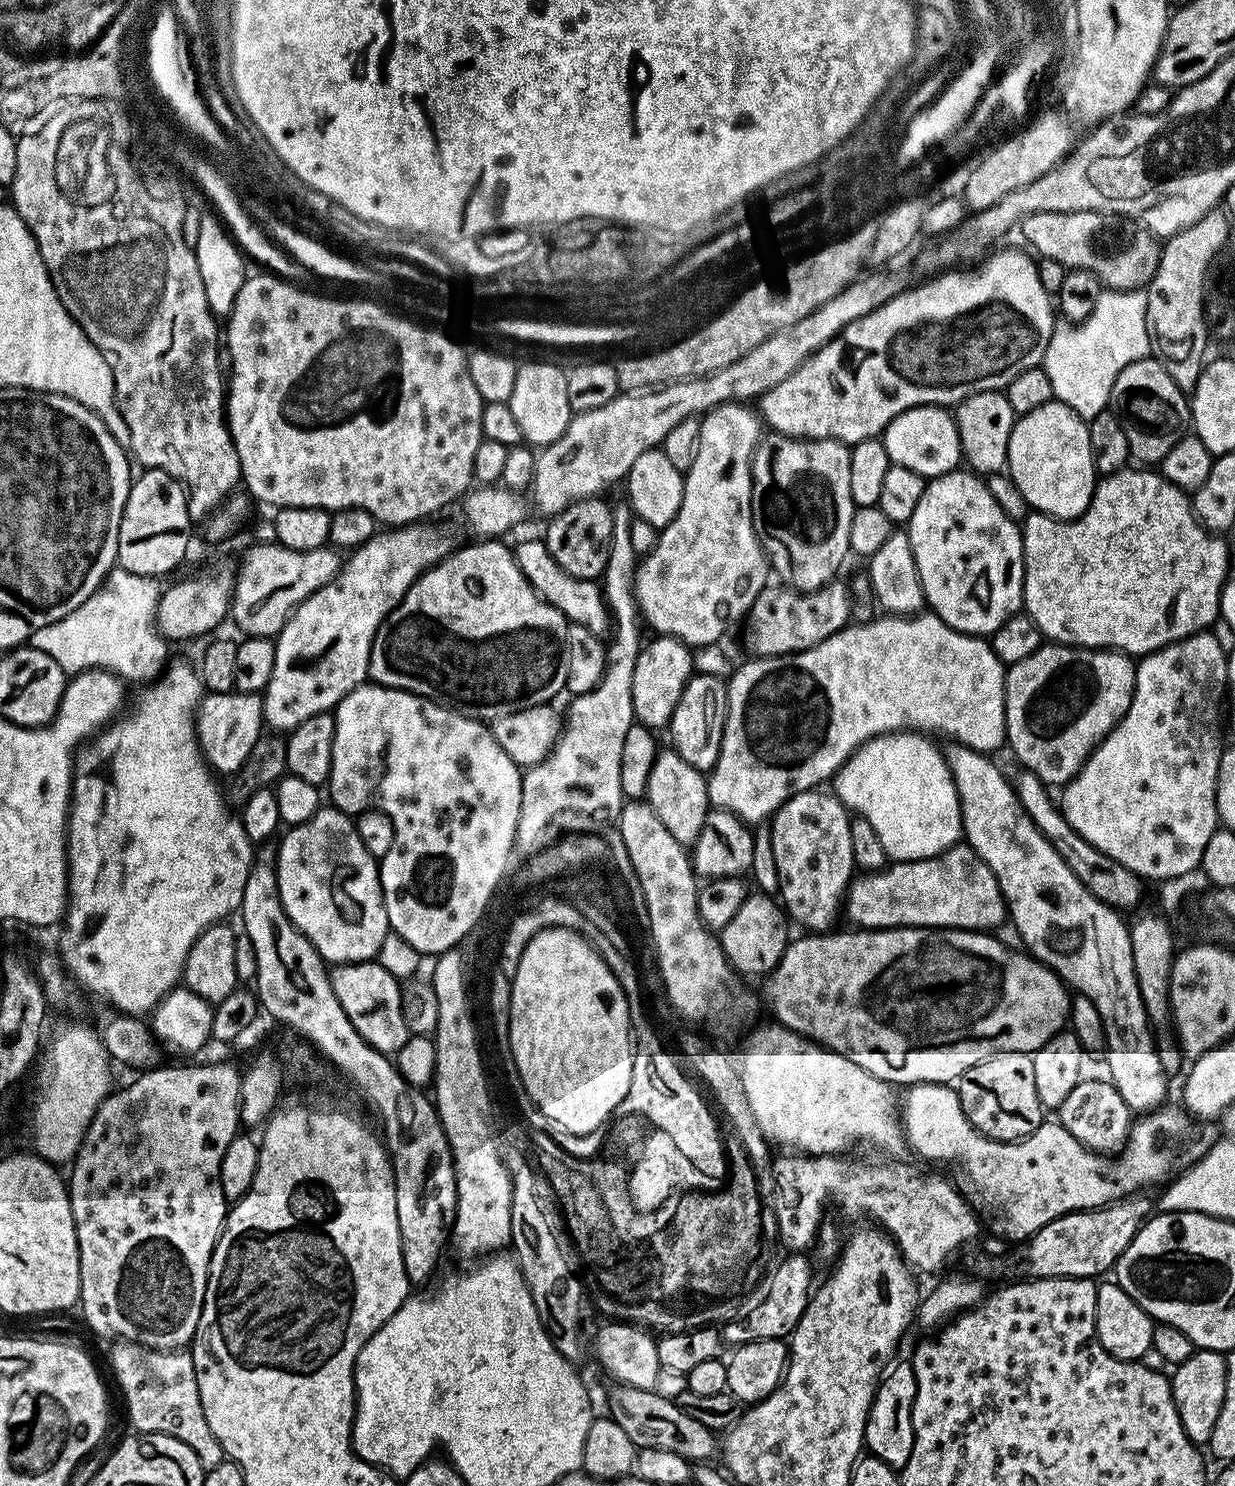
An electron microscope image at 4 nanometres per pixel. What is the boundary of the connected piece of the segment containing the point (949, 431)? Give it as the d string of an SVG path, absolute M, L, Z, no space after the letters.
M944 406L907 408L890 421L882 433L882 439L891 463L906 466L906 470L914 470L925 478L945 476L948 472L957 471L962 460L956 421L953 413Z

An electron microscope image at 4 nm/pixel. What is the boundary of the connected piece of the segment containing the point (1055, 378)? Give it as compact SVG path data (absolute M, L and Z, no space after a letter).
M1104 290L1090 316L1080 324L1057 323L1042 361L1055 399L1087 420L1107 409L1118 374L1122 374L1130 362L1138 362L1151 353L1146 330L1147 301L1148 294L1144 290Z

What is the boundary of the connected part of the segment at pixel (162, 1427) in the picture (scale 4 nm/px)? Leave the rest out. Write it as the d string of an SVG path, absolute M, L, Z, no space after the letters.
M131 1342L113 1344L116 1345L112 1348L112 1368L116 1371L116 1380L120 1383L133 1429L136 1432L166 1434L170 1438L178 1438L178 1442L186 1442L206 1470L225 1460L218 1438L214 1438L206 1423L191 1351L147 1348L145 1344Z

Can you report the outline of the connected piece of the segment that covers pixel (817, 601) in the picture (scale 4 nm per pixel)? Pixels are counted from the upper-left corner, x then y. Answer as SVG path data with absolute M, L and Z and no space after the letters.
M837 578L813 592L798 592L791 586L763 588L758 598L754 598L752 610L746 617L748 648L752 651L749 653L762 657L801 652L849 627L852 598L849 585L842 580Z

